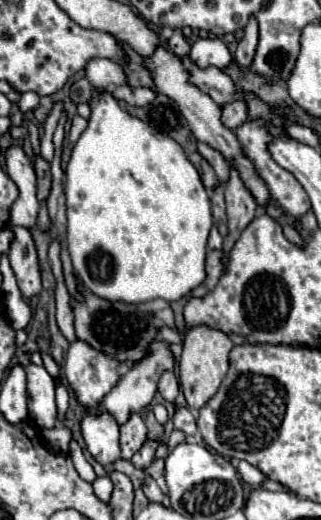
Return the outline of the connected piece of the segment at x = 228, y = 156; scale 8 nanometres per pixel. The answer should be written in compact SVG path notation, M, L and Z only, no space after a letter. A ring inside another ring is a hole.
M157 48L157 52L155 52L151 58L145 58L143 62L145 62L145 66L153 72L153 80L155 80L157 90L159 90L161 94L169 96L169 98L179 106L179 110L181 110L183 118L187 120L187 124L189 124L191 132L195 134L195 138L197 138L199 142L209 144L211 148L215 148L217 152L223 154L223 158L227 160L227 164L237 170L241 182L245 184L245 188L247 188L247 190L251 192L251 196L255 198L259 210L265 210L267 204L269 204L269 200L271 200L269 188L267 188L267 184L263 182L263 178L257 174L253 162L245 156L243 146L239 144L235 132L229 130L229 128L225 128L225 126L221 124L221 108L219 108L205 92L201 92L197 86L189 84L189 74L187 74L187 70L183 68L181 60L177 60L177 56L171 54L169 50Z

